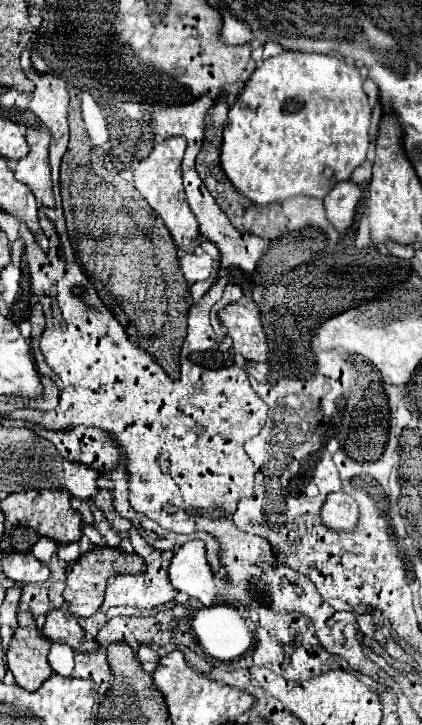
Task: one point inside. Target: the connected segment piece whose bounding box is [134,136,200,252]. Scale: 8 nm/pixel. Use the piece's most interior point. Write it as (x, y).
(158, 178)

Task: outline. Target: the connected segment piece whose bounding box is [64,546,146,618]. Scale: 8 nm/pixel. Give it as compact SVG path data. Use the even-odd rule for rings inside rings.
M96 546L92 552L82 554L78 558L78 562L68 566L68 580L66 580L66 588L64 588L64 600L68 610L78 618L88 618L92 616L104 600L104 590L106 590L106 582L110 576L118 576L118 574L144 574L146 572L146 564L138 554L124 554L118 548L100 548Z

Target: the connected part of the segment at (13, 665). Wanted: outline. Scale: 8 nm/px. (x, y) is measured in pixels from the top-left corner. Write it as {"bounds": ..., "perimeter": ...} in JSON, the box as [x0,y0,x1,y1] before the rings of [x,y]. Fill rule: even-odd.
{"bounds":[6,610,52,692],"perimeter":[[[18,610],[18,628],[6,652],[6,664],[20,688],[30,692],[38,690],[52,674],[52,668],[46,660],[48,652],[50,642],[38,632],[32,612]]]}

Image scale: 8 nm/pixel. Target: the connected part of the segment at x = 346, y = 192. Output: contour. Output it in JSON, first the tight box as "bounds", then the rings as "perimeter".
{"bounds":[324,180,360,234],"perimeter":[[[350,180],[336,184],[330,194],[324,198],[324,206],[326,206],[326,216],[330,220],[330,224],[344,234],[346,230],[352,228],[354,222],[354,210],[356,204],[360,200],[360,188],[356,184],[352,184]]]}

